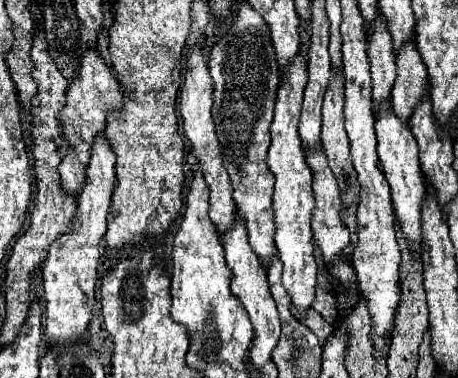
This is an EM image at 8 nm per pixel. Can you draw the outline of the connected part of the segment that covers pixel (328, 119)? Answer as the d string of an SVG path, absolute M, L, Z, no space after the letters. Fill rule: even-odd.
M332 69L332 77L330 77L328 89L324 93L324 105L322 105L322 149L328 157L332 173L338 177L340 191L344 193L342 195L344 203L356 203L358 197L354 197L354 195L358 195L360 187L356 183L356 171L354 171L352 159L350 159L350 147L348 147L348 137L344 131L342 107L344 107L344 73L340 69Z

